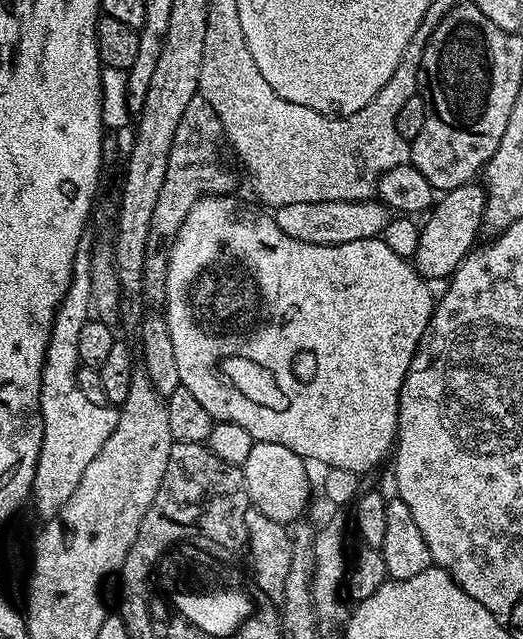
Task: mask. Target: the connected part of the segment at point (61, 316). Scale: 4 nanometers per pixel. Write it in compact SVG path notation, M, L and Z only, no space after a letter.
M88 240L79 244L74 256L71 282L52 323L50 342L43 364L40 410L43 442L40 444L36 474L30 489L30 498L42 520L52 519L70 495L78 488L86 467L94 460L117 426L119 411L111 405L97 406L88 401L77 384L79 331L92 314L92 280L94 247Z

